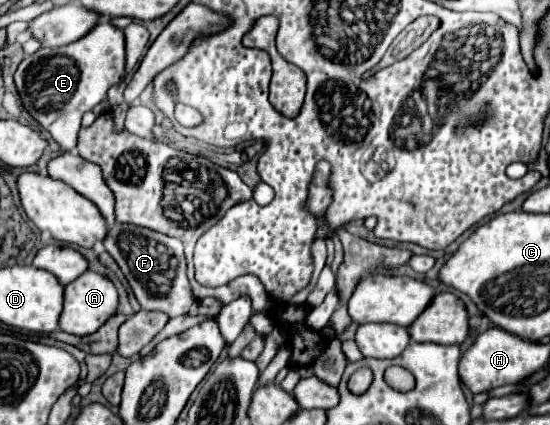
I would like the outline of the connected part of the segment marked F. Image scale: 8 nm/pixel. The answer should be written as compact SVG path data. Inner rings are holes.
M114 223L104 241L106 251L114 257L124 277L128 279L138 303L146 311L160 311L168 317L184 315L196 301L186 277L186 259L182 243L176 237L148 231L136 225Z

